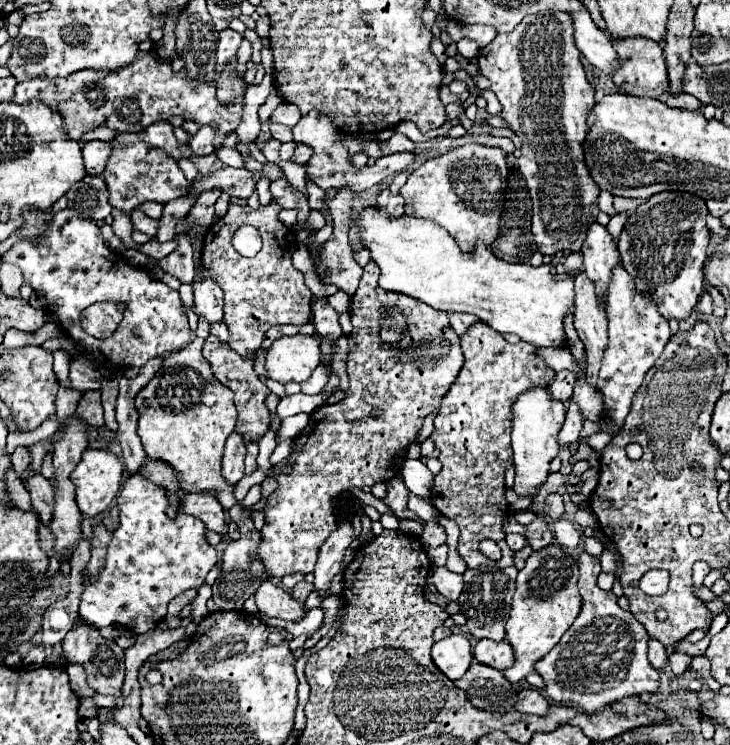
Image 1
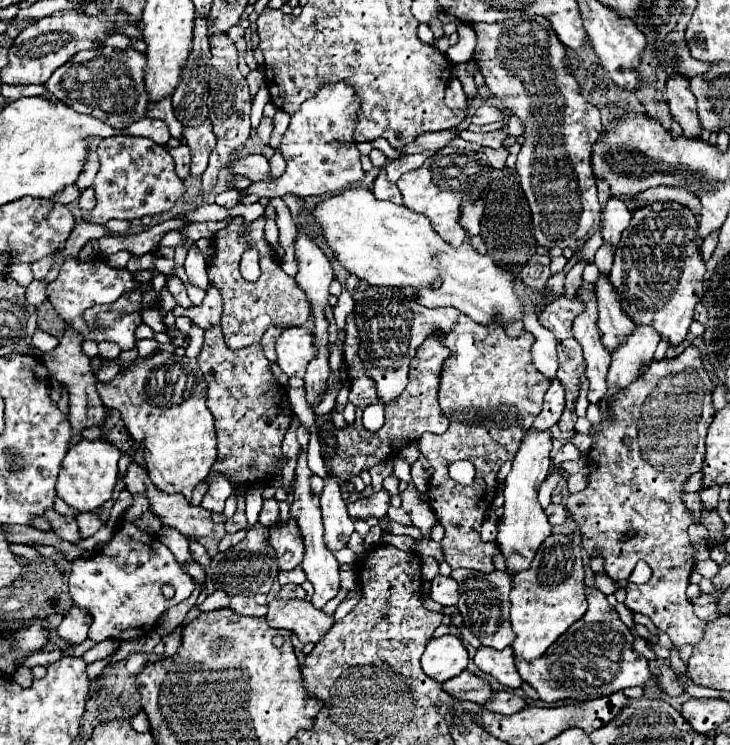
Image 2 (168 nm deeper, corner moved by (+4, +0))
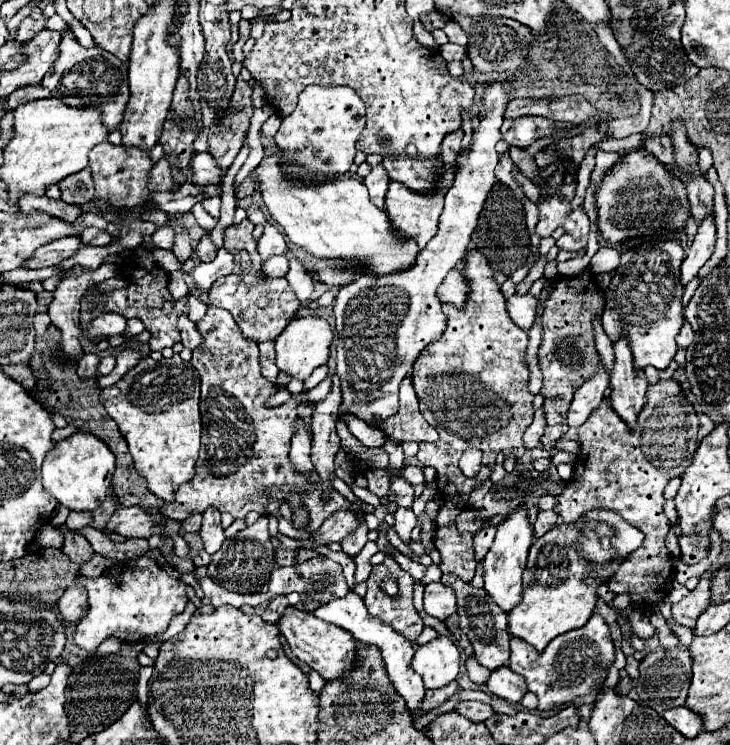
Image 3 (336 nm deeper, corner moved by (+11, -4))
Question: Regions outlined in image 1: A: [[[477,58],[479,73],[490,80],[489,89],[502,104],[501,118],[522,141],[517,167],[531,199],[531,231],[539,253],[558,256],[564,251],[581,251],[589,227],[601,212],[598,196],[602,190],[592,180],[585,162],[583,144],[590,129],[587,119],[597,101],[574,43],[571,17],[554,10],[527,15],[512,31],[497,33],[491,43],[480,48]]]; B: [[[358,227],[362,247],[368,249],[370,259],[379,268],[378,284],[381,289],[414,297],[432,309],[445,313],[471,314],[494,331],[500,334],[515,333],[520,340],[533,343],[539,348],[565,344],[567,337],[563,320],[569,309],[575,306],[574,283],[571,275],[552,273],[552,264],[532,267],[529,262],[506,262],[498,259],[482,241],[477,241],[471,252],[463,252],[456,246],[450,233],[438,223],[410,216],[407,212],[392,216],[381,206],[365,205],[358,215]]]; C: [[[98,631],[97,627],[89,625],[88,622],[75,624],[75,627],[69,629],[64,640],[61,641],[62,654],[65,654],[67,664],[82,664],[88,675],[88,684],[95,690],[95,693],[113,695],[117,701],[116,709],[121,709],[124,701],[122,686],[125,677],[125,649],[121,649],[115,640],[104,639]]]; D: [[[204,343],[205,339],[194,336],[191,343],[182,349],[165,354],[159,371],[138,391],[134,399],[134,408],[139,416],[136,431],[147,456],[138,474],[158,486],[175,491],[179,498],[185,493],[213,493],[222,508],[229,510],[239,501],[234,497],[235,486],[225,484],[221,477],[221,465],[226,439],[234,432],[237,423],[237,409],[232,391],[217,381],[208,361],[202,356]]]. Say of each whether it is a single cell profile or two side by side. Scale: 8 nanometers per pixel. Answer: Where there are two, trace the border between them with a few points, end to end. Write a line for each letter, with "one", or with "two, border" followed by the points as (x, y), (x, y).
A: one
B: one
C: one
D: two, border (147, 460), (160, 460), (166, 464), (174, 473), (176, 483), (184, 493)

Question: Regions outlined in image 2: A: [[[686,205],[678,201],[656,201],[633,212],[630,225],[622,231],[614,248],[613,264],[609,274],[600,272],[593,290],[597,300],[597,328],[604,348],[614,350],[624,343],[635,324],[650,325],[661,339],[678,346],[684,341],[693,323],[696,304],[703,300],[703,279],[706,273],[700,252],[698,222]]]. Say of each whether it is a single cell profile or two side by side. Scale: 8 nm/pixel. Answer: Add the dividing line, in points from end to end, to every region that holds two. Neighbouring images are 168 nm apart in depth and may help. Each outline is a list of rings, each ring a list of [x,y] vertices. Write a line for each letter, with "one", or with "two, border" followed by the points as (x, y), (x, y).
A: two, border (609, 274), (609, 280), (619, 294), (621, 308), (635, 323)

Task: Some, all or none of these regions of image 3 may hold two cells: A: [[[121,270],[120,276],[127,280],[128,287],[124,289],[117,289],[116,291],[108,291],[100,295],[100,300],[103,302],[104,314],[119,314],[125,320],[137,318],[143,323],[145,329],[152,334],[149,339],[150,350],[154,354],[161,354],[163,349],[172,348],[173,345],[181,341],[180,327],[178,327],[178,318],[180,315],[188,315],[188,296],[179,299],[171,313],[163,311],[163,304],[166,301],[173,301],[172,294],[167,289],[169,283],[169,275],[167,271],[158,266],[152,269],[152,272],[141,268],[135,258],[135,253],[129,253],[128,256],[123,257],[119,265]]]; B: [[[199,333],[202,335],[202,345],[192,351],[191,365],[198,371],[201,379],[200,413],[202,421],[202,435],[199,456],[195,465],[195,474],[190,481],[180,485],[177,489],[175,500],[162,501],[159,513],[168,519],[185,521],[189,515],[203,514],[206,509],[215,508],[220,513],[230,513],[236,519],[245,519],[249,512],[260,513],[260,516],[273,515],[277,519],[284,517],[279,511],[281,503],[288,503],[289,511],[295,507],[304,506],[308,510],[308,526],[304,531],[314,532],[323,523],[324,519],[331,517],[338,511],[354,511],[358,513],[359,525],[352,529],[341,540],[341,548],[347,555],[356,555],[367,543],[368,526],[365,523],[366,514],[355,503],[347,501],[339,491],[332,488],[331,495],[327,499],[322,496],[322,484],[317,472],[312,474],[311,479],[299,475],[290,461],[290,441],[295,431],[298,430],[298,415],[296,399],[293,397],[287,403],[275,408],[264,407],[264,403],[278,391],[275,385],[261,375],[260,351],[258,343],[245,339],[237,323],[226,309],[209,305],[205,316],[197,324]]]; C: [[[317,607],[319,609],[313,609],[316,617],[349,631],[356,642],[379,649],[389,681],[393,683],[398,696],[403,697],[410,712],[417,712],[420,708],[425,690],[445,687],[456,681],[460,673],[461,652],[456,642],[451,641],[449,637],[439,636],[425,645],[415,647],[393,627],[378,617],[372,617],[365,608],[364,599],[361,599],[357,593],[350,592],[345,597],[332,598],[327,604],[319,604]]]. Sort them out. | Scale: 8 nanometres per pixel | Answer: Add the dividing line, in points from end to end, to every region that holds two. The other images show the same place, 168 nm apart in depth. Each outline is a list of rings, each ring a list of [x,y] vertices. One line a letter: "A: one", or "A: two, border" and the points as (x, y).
A: one
B: one
C: two, border (415, 647), (410, 665), (421, 677), (425, 689)

